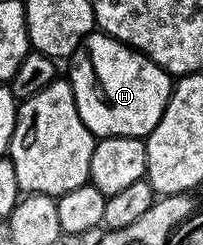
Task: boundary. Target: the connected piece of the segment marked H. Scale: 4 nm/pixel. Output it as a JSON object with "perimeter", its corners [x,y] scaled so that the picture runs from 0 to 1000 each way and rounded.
{"perimeter":[[[453,127],[350,220],[340,261],[340,327],[379,404],[379,453],[473,563],[719,563],[754,518],[773,518],[842,400],[852,314],[709,216],[596,180],[532,135]]]}

